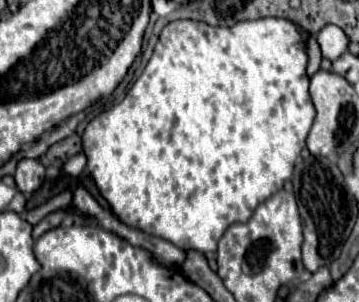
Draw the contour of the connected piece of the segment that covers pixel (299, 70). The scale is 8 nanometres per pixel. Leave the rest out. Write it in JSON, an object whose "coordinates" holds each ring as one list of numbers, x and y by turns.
{"coordinates":[[286,18,246,20,246,22,238,22,230,28,218,28,218,26,212,28,204,22,194,22,194,20,174,20,174,22,166,24,154,46,154,54,152,54,150,62,146,64,142,76,128,90,126,98,120,104,112,106,108,112,98,114,86,126,86,130,82,134,82,146,84,146,84,154,88,158,86,168,88,168,90,176,94,178,100,194,110,204,116,218,122,220,130,228,138,228,146,234,168,240,182,250,214,254,216,244,222,238,224,230,236,222,248,222,254,208,260,202,268,200,272,194,276,194,284,186,284,182,290,180,290,176,294,172,298,154,306,146,306,136,316,118,316,110,314,110,310,94,308,94,306,64,308,64,306,42,304,42,300,30]]}

